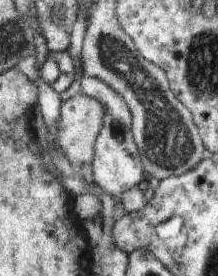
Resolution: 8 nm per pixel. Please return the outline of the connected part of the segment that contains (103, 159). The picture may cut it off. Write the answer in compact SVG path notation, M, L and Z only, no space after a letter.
M82 75L80 81L84 94L93 97L103 105L103 123L95 141L94 156L91 162L93 179L95 185L106 191L113 200L119 201L127 189L138 186L143 179L147 178L143 165L141 165L139 150L131 133L132 113L123 101L123 97L115 89L111 89L111 86L103 83L101 79Z

